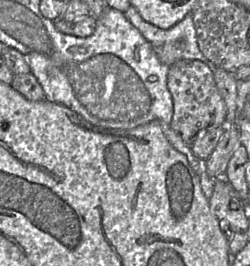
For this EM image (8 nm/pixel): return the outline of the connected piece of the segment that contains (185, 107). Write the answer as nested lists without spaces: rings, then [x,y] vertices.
[[[180,59],[168,70],[167,87],[173,100],[173,116],[169,128],[177,132],[189,146],[209,130],[224,126],[226,120],[226,106],[215,84],[214,69],[208,60]]]

